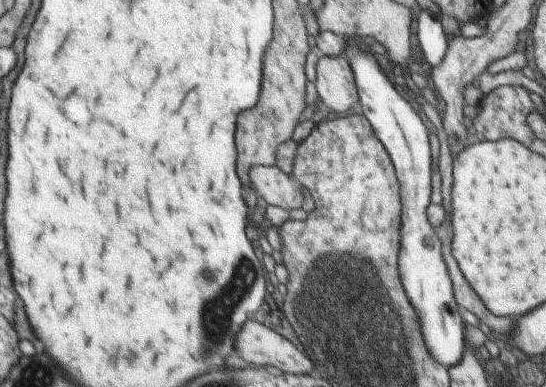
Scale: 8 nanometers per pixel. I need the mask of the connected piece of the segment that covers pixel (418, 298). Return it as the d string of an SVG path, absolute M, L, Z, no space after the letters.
M345 39L345 51L350 69L355 79L358 94L358 107L371 124L375 136L382 142L384 149L394 163L395 176L399 180L401 197L401 227L399 233L399 280L402 282L408 301L416 305L415 313L420 313L419 332L424 333L424 345L436 363L445 368L456 366L462 355L462 321L452 299L451 279L440 259L440 240L434 235L427 220L426 209L431 194L431 169L433 151L429 145L428 130L422 125L419 115L394 91L386 75L380 71L378 63L358 47L350 47Z

